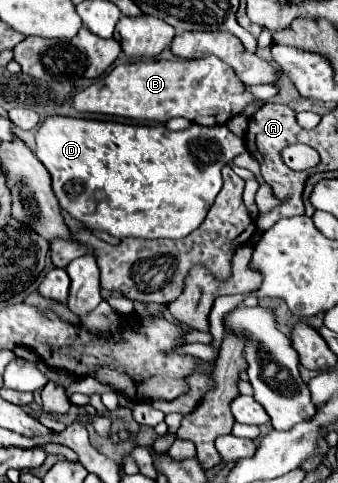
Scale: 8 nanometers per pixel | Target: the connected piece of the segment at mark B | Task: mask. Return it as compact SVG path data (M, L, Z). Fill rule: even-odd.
M209 56L199 60L153 60L115 66L105 78L77 92L73 96L73 108L77 112L97 112L133 120L155 120L163 124L171 118L183 116L195 124L215 126L227 124L253 100L257 98L245 90L233 68L229 68L217 56Z

